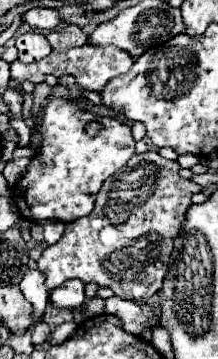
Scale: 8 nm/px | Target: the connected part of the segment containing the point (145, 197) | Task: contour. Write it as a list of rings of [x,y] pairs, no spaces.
[[[156,151],[134,155],[118,173],[110,175],[90,215],[70,223],[62,239],[44,249],[38,259],[38,269],[46,277],[46,287],[52,291],[68,279],[98,283],[110,287],[114,295],[144,303],[162,287],[174,237],[180,231],[190,197],[202,187],[180,177],[178,161],[168,161]]]

